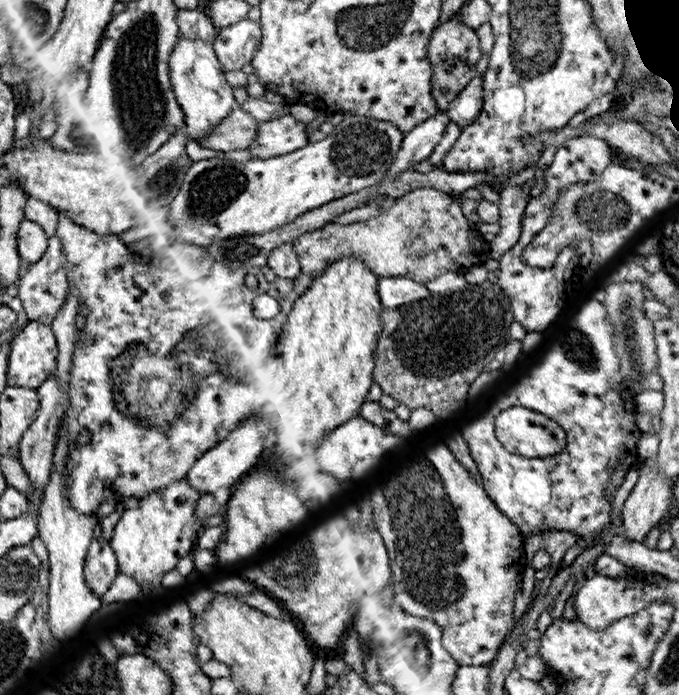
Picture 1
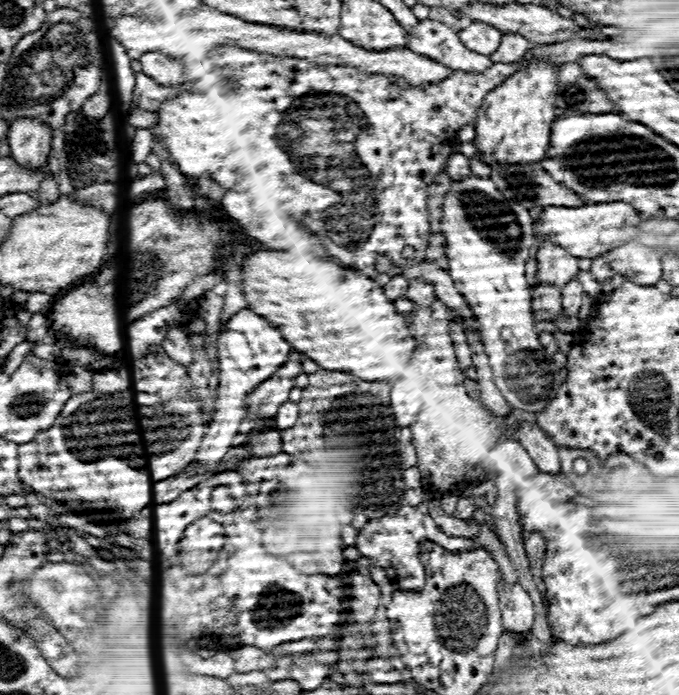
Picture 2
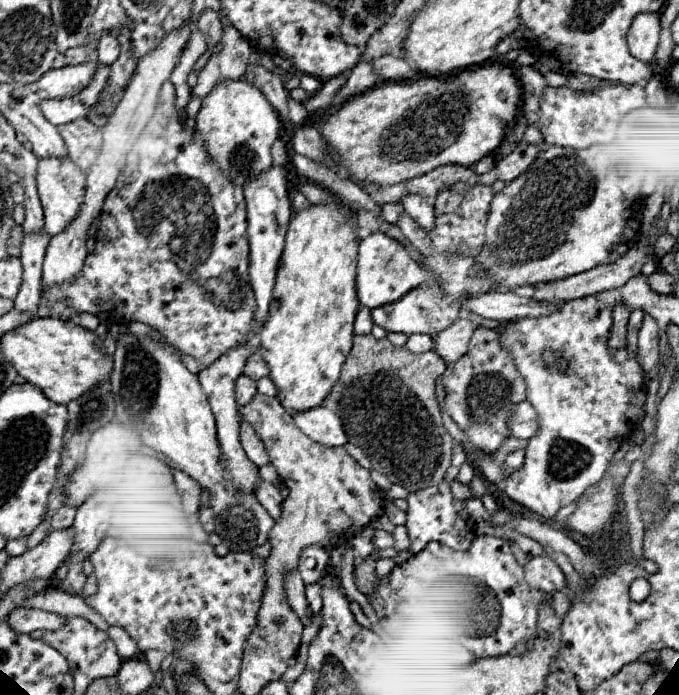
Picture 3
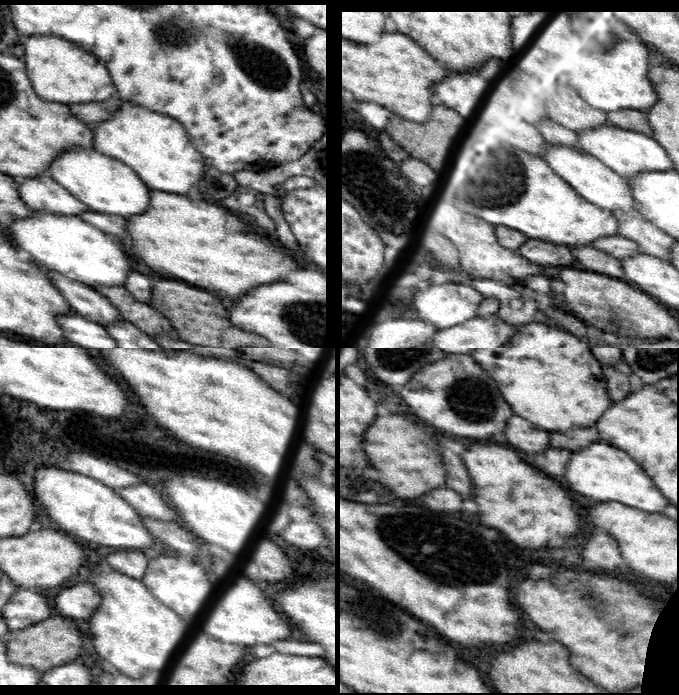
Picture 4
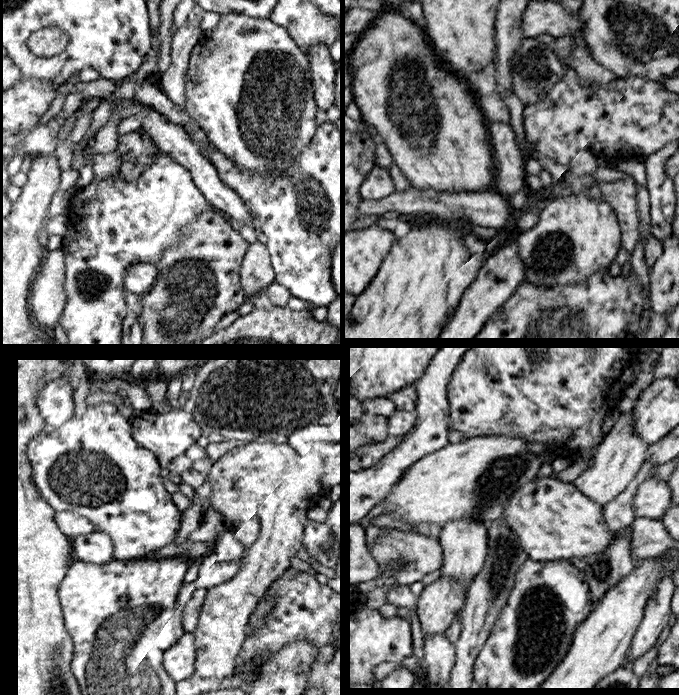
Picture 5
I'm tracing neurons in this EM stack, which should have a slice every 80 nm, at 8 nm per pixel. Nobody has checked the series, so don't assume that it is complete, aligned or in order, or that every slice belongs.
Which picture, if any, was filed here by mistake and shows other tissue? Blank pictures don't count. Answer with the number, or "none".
4

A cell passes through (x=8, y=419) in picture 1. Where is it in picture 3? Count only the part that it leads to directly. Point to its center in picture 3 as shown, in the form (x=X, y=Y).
(x=82, y=140)

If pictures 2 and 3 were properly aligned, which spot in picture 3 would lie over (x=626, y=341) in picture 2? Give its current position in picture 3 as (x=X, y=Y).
(x=156, y=579)

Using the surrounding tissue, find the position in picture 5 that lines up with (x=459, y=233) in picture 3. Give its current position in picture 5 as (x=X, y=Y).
(x=320, y=186)

